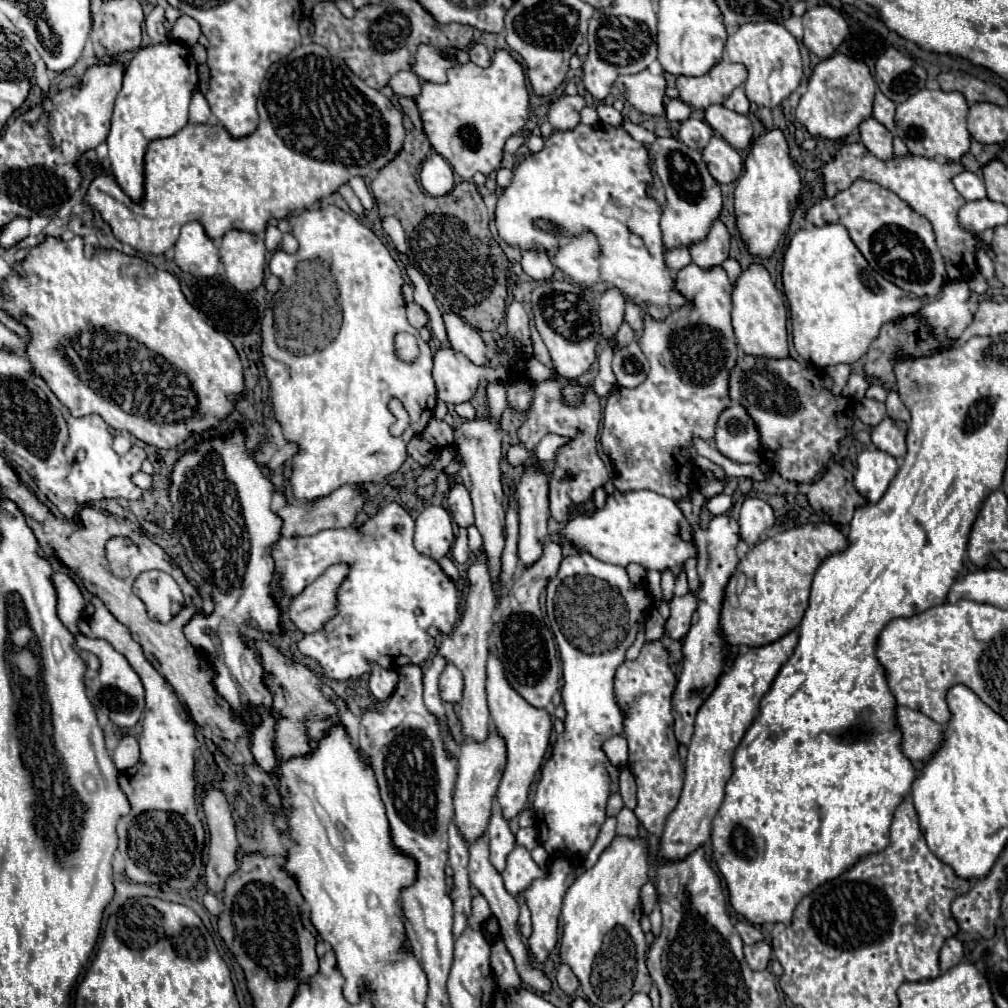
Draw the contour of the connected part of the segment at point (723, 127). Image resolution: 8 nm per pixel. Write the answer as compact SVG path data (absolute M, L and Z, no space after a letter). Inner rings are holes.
M713 104L705 110L705 120L709 122L709 126L719 132L733 148L743 150L749 146L751 138L753 138L753 124L747 116L737 114L737 112L729 112L729 108L725 108L723 104Z

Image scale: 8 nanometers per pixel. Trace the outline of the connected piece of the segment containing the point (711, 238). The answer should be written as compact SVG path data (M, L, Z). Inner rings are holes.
M719 218L713 220L709 236L705 240L699 240L697 244L691 244L689 252L693 262L699 264L701 268L721 264L729 256L729 232L725 224Z

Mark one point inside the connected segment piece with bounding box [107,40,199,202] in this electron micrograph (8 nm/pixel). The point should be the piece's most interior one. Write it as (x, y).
(154, 102)

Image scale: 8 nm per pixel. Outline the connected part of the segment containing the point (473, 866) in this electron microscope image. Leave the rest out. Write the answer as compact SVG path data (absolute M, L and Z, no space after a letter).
M483 836L483 838L479 838L475 844L469 846L469 854L471 854L471 856L469 856L469 880L471 880L471 884L487 898L487 902L489 902L489 906L491 906L491 912L493 912L493 916L495 916L497 922L499 922L501 938L505 940L505 944L507 944L507 948L509 948L509 952L511 952L511 956L513 956L513 960L515 960L515 966L517 966L517 972L519 972L521 980L523 980L527 986L535 988L535 990L547 992L547 990L551 988L551 982L549 982L549 978L547 978L539 968L533 968L533 966L531 966L529 956L527 956L527 948L525 948L525 944L521 942L521 934L519 934L519 930L517 930L519 900L505 890L501 874L491 866L487 842L489 842L487 836Z

